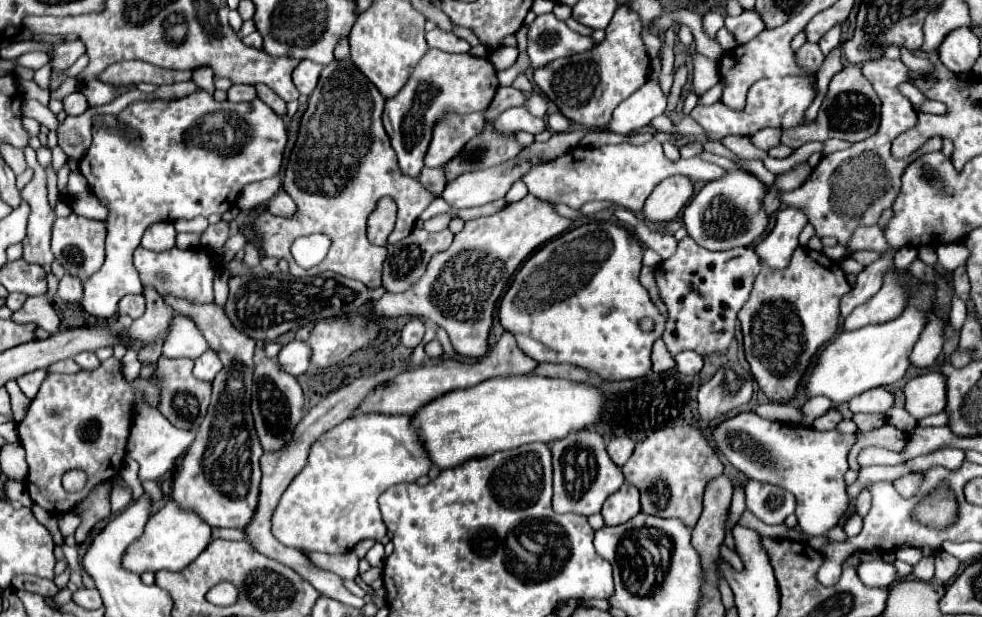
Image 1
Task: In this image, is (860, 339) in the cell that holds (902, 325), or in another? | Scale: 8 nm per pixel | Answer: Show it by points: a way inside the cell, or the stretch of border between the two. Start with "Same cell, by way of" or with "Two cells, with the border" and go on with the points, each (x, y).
Same cell, by way of (881, 338)

